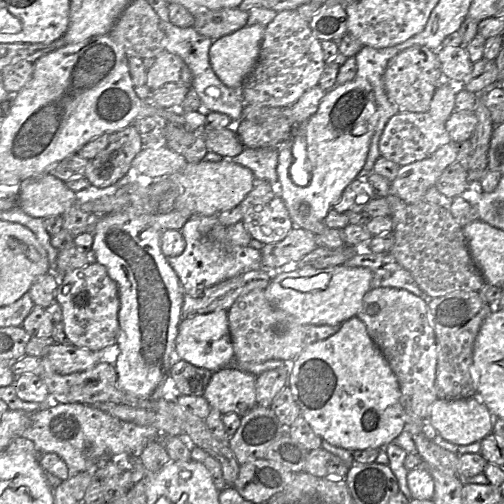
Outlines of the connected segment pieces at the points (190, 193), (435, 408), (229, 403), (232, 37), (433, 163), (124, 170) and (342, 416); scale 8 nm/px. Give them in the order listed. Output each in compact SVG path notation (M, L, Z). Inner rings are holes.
M201 160L188 163L177 175L172 177L172 189L157 206L158 213L172 210L189 211L192 215L217 216L218 213L239 205L255 185L252 171L231 160L219 162Z
M478 396L466 399L436 399L430 407L430 421L437 433L456 445L480 442L493 432L494 416Z
M235 365L224 366L213 371L204 390L203 397L208 401L211 408L217 409L222 414L234 412L239 416L242 416L257 405L255 380L255 375L250 372L243 371Z
M245 26L213 40L209 50L210 64L221 82L238 88L254 67L260 51L265 26Z
M450 141L439 147L428 157L413 163L400 166L394 180L390 182L390 194L399 197L405 203L416 203L423 200L427 189L435 185L443 170L453 162L456 162L458 144Z
M134 125L110 133L107 146L89 160L84 177L95 188L116 184L129 173L131 162L141 149L142 135Z
M356 316L344 321L333 335L306 346L290 364L287 385L301 415L313 431L337 447L351 451L385 448L407 424L398 380L387 359L369 336L365 324Z

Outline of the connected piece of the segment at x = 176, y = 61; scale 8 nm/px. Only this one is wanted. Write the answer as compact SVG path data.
M163 50L155 57L154 65L147 70L145 84L154 91L166 83L180 83L191 88L191 82L191 71L182 58Z

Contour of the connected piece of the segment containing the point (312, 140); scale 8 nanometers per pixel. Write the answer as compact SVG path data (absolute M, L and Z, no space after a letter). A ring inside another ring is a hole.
M355 77L326 90L317 111L277 147L277 191L286 207L307 209L323 221L343 189L362 169L376 122L373 92L363 79Z

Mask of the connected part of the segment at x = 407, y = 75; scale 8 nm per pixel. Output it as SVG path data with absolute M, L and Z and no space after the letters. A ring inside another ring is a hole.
M413 45L392 57L383 74L383 86L389 101L399 112L427 112L434 91L444 81L436 50Z

